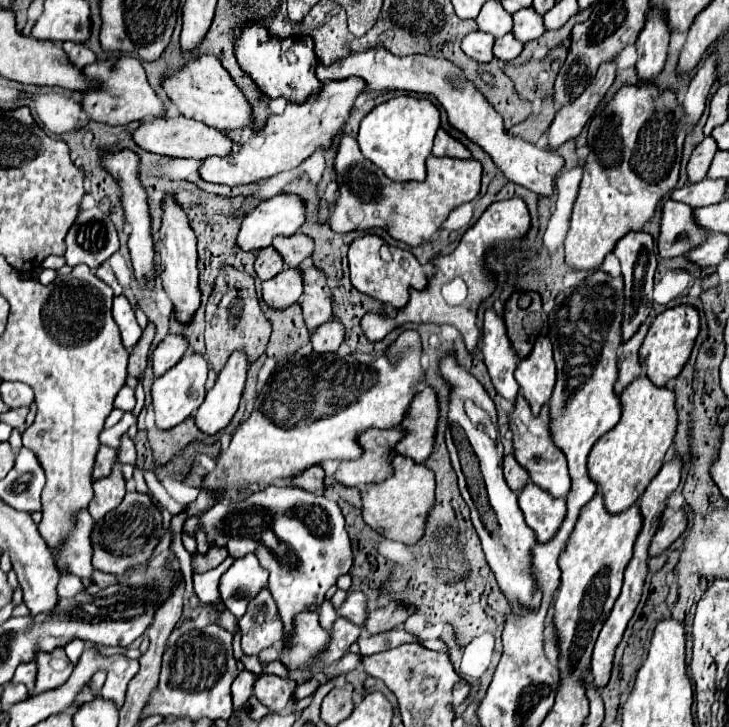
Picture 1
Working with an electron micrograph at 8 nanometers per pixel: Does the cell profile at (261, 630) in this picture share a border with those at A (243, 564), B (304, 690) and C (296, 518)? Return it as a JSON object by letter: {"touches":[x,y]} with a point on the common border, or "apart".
{"A":{"touches":[251,599]},"B":"apart","C":{"touches":[277,609]}}

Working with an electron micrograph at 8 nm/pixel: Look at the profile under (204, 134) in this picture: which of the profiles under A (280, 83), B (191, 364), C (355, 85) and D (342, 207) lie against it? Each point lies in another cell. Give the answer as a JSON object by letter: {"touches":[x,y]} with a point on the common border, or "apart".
{"A":"apart","B":"apart","C":{"touches":[221,156]},"D":"apart"}

